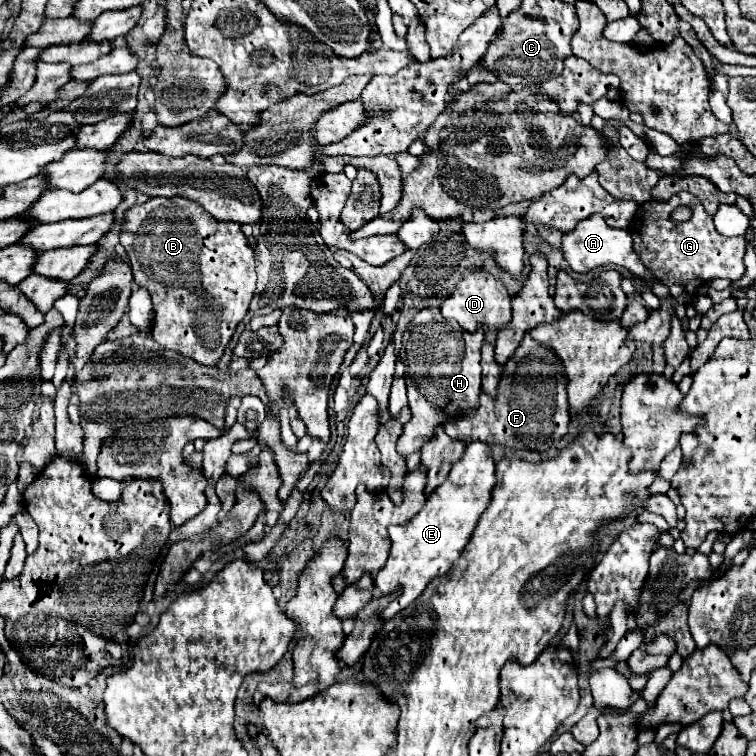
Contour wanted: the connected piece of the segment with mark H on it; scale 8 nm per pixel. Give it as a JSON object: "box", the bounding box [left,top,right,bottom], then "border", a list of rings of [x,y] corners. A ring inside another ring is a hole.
{"box":[397,308,483,456],"border":[[[423,308],[409,322],[403,334],[399,358],[405,366],[407,396],[413,416],[405,424],[403,434],[397,440],[397,452],[401,456],[421,452],[423,446],[433,440],[435,428],[439,424],[445,424],[459,414],[479,408],[481,344],[483,328],[479,328],[479,332],[475,334],[463,332],[463,328],[455,324],[455,320],[445,320],[439,308]]]}

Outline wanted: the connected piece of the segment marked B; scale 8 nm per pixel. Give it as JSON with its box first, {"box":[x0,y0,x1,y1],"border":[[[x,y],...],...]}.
{"box":[121,196,255,366],"border":[[[181,196],[151,198],[125,212],[121,220],[121,244],[129,254],[135,282],[151,294],[155,312],[153,338],[163,348],[193,358],[197,364],[215,366],[255,294],[253,248],[247,244],[241,226],[235,222],[219,222],[197,202]]]}

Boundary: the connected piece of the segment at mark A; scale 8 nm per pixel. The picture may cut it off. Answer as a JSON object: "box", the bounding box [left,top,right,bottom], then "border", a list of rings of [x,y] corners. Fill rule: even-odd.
{"box":[561,216,651,280],"border":[[[589,216],[587,220],[579,222],[573,232],[563,236],[561,250],[563,250],[565,260],[569,262],[569,268],[577,274],[587,274],[589,270],[603,266],[603,264],[617,264],[617,266],[627,268],[631,274],[635,274],[643,280],[651,280],[651,270],[639,260],[639,256],[633,250],[629,230],[609,228],[601,216]]]}

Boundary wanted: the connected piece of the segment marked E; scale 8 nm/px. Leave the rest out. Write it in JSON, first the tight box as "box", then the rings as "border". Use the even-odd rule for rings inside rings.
{"box":[375,444,495,622],"border":[[[469,444],[465,448],[465,454],[463,458],[451,468],[447,480],[437,486],[429,496],[427,496],[427,502],[423,506],[423,510],[411,518],[407,524],[403,526],[389,526],[389,536],[391,536],[391,552],[389,552],[389,558],[385,562],[385,566],[375,574],[375,588],[379,594],[383,596],[389,596],[389,594],[395,594],[395,598],[387,604],[387,608],[381,612],[379,620],[381,622],[387,622],[391,616],[395,616],[399,610],[407,608],[407,604],[411,604],[423,590],[425,586],[435,578],[435,576],[445,576],[451,566],[457,562],[457,558],[461,556],[465,544],[469,542],[471,538],[471,532],[479,520],[479,516],[483,514],[483,510],[487,508],[489,504],[489,496],[491,496],[491,488],[495,486],[495,462],[491,458],[491,448],[487,448],[487,444]]]}

